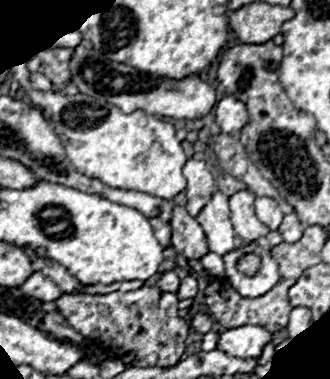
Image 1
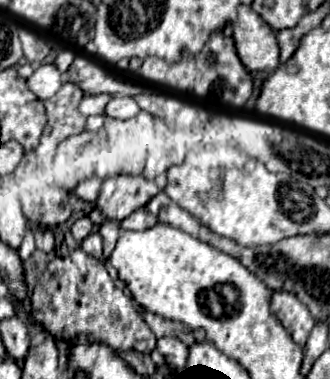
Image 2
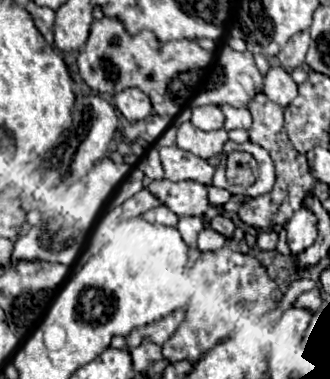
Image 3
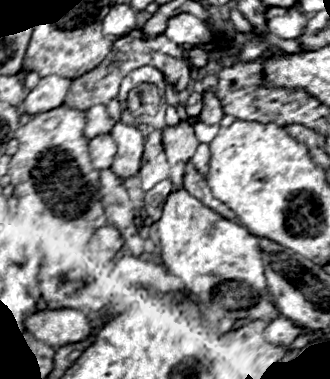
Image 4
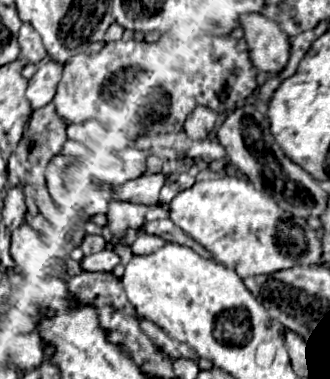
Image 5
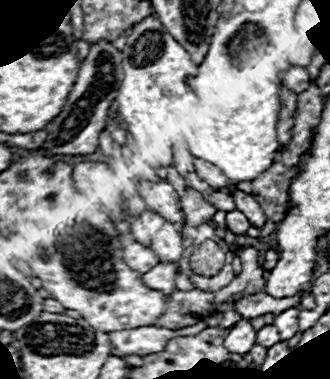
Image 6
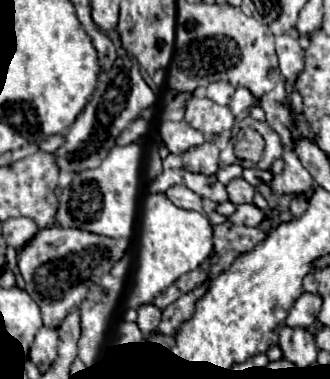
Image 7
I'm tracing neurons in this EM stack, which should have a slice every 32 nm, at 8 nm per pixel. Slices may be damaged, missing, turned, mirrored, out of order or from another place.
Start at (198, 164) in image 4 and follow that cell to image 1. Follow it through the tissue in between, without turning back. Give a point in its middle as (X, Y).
(161, 231)

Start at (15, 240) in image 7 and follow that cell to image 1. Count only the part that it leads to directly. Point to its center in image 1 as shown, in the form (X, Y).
(40, 82)

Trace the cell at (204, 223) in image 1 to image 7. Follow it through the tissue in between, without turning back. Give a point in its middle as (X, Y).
(179, 138)

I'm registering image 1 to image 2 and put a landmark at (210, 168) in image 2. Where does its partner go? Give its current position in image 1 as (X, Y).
(164, 149)

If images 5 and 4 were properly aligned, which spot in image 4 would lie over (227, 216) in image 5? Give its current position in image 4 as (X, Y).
(194, 242)

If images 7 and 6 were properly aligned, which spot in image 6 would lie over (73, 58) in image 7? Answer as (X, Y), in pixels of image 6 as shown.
(20, 111)

